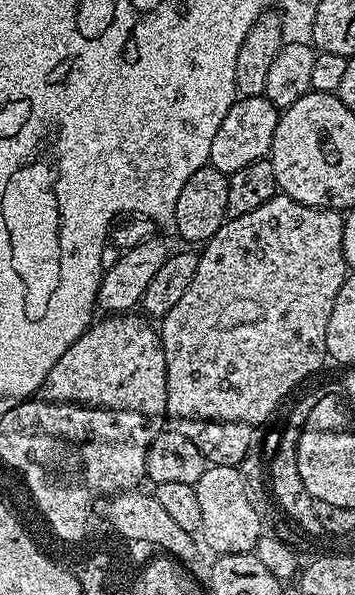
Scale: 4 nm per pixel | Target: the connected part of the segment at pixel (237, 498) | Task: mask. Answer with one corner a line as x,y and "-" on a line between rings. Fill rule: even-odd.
211,464
200,475
194,485
198,502
200,502
200,537
206,540
211,554
252,553
259,539
264,536
262,513
254,506
250,493
246,490
246,481
242,478
241,468
233,465

